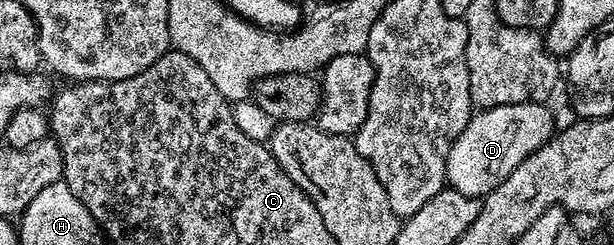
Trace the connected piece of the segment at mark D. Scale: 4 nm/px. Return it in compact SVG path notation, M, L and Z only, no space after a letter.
M525 101L475 112L446 156L447 184L461 194L479 199L493 191L524 158L553 137L556 124L547 107L543 102Z

